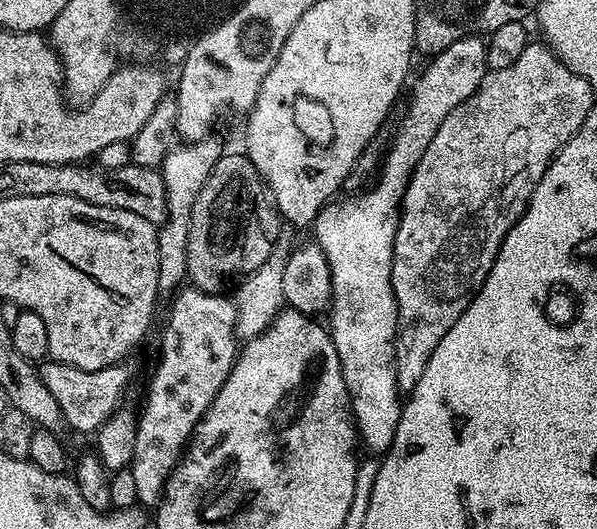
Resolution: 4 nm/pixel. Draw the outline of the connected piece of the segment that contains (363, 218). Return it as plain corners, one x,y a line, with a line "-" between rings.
477,35
464,37
448,45
448,49
433,56
427,63
430,64
414,83
406,116
398,132
393,132
390,145
384,152
376,175
378,184
368,188
363,195
327,203
312,219
313,242
323,251
330,266
330,339
334,342
344,385
350,395
357,438
370,453
385,453
394,444
404,402
394,368
398,310
390,280
402,198
420,157
424,157
424,149
428,149
432,137
436,137
436,129
444,125
444,117
448,117
456,105
468,101
468,97
476,93
480,81
484,81
488,70
486,39

